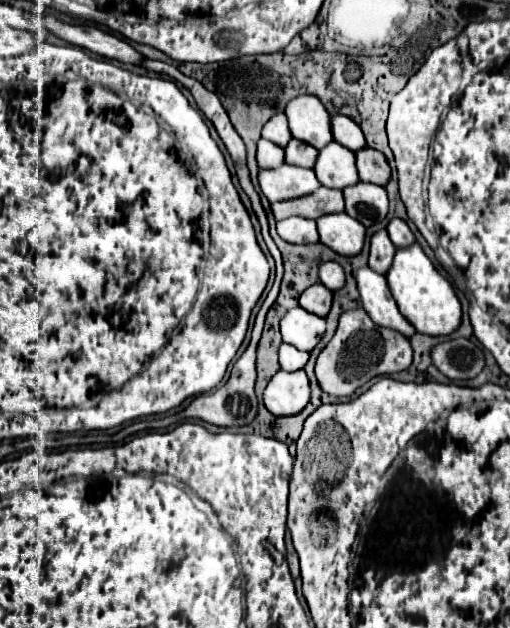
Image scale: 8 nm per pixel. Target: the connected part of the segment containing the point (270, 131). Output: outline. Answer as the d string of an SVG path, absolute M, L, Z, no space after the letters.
M277 114L273 116L273 120L269 120L265 126L263 126L263 138L271 140L273 144L285 148L289 144L289 140L293 138L291 132L289 132L289 126L287 126L287 118L285 114Z

